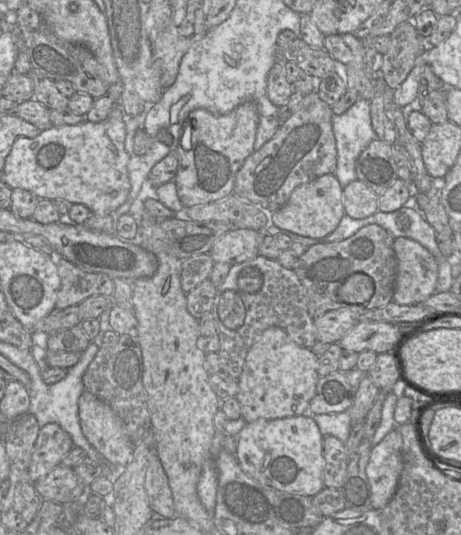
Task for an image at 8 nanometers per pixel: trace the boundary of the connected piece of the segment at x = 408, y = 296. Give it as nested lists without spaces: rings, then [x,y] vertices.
[[[395,238],[393,247],[397,257],[393,301],[399,305],[423,304],[436,292],[436,258],[422,244],[410,238]]]

